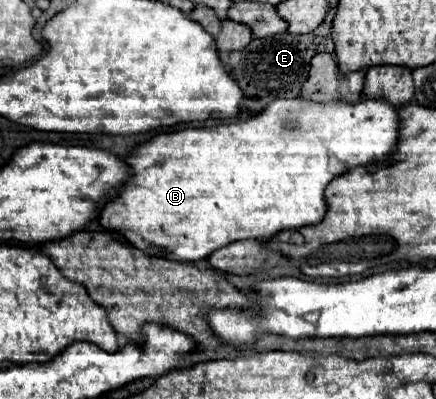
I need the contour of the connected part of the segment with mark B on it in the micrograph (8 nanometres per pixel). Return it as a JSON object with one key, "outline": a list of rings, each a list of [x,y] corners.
{"outline":[[[303,98],[277,100],[265,106],[257,116],[233,124],[163,132],[123,156],[125,164],[133,168],[133,178],[125,182],[117,198],[101,210],[99,224],[105,230],[119,232],[133,246],[151,256],[179,262],[203,260],[213,250],[237,240],[265,242],[285,228],[301,228],[321,222],[327,210],[323,200],[325,186],[351,168],[375,162],[390,164],[397,136],[397,108],[381,98],[365,98],[355,106],[341,100],[329,104]]]}

